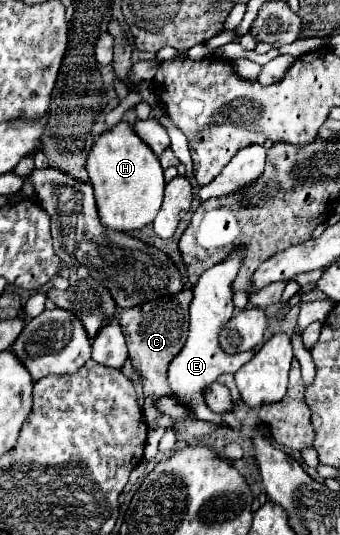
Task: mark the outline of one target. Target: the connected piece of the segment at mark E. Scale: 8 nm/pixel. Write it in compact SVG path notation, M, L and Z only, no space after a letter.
M237 246L227 254L227 258L209 270L205 270L199 278L199 282L193 286L193 300L189 308L189 336L181 352L171 360L169 370L167 370L167 380L171 386L173 396L185 404L199 420L215 422L221 424L221 416L211 412L209 406L205 404L203 392L209 384L213 384L221 374L225 372L237 372L245 362L251 360L253 349L243 354L227 354L221 344L219 344L219 334L223 326L231 320L233 314L233 290L231 284L237 278L241 266L243 266L243 256L245 256L245 246Z

